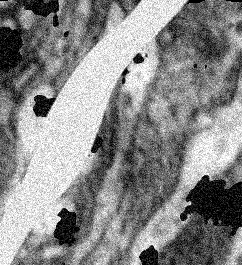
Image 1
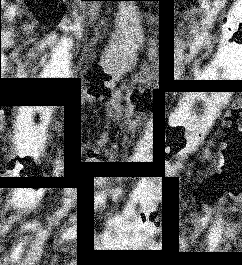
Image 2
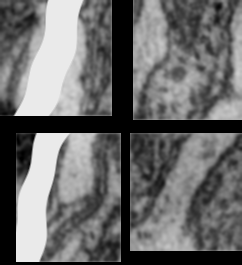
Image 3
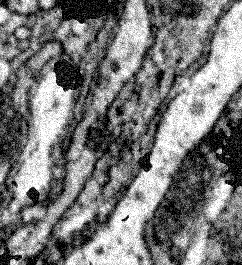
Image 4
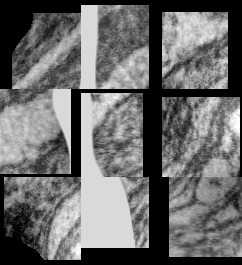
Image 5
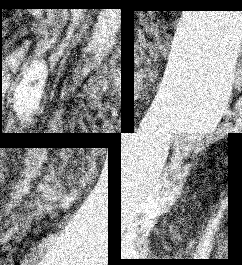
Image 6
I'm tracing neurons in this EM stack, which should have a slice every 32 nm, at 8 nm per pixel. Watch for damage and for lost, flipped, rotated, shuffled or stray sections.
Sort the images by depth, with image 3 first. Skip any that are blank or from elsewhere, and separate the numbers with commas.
3, 2, 4, 1, 5, 6

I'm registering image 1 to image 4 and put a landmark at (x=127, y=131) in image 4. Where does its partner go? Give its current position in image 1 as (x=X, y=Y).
(x=154, y=170)

